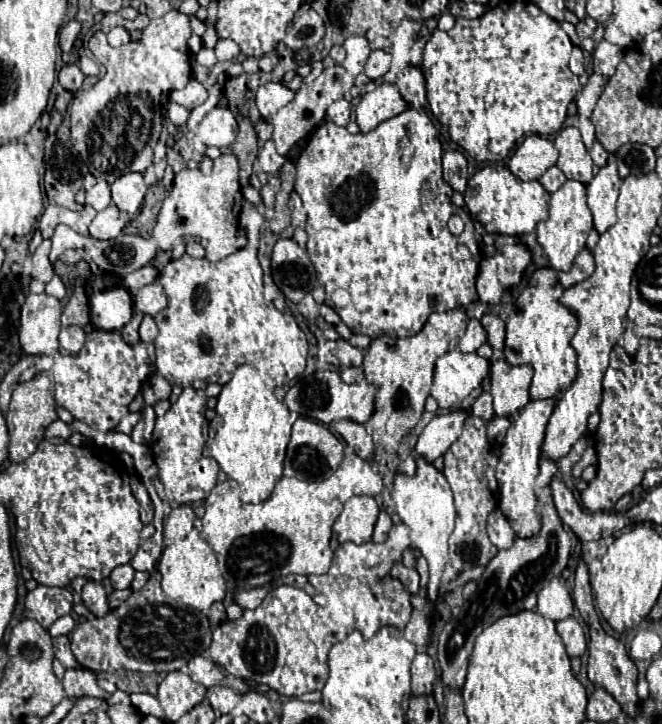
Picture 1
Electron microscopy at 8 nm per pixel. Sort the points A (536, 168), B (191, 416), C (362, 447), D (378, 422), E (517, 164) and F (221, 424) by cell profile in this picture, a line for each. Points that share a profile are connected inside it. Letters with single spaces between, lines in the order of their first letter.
A E
B
C
D
F

